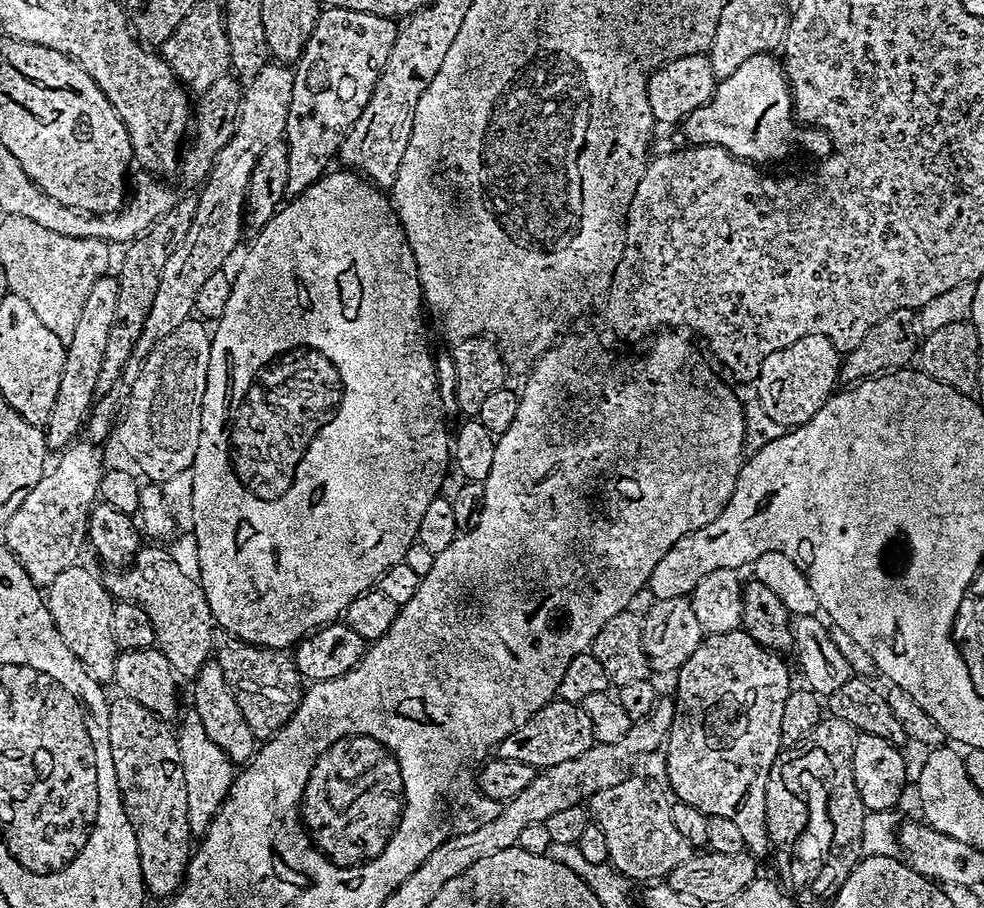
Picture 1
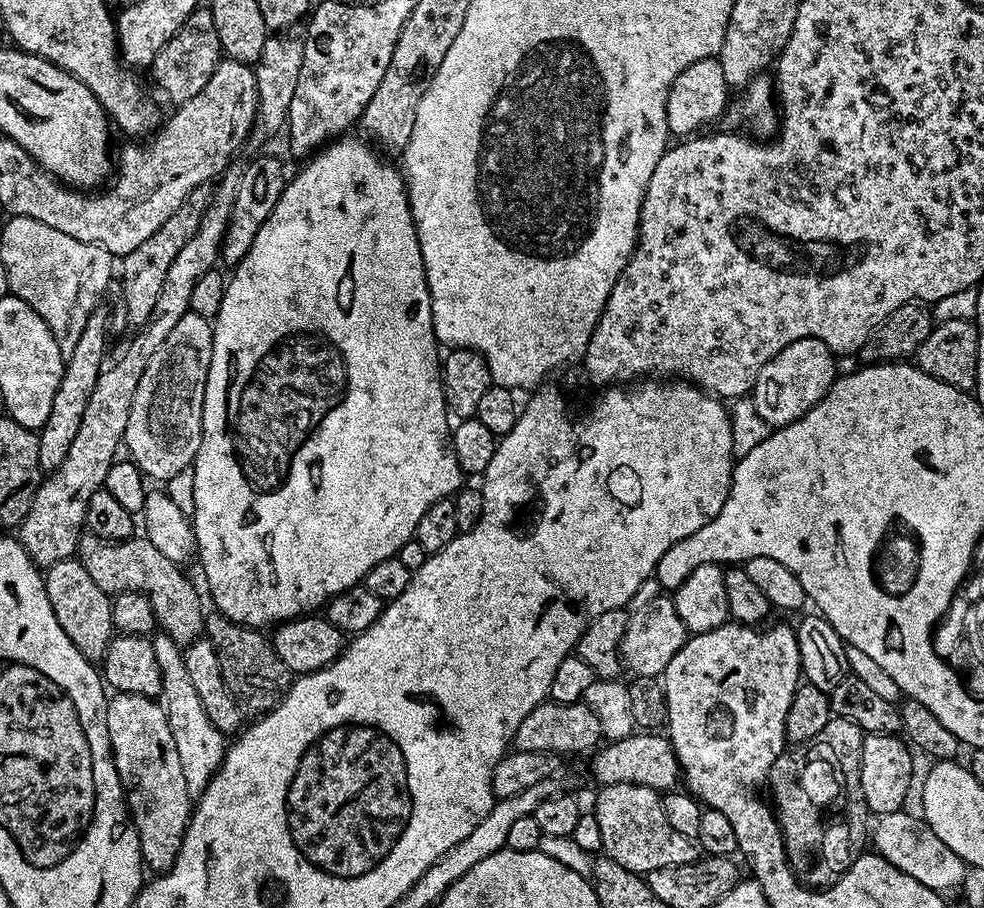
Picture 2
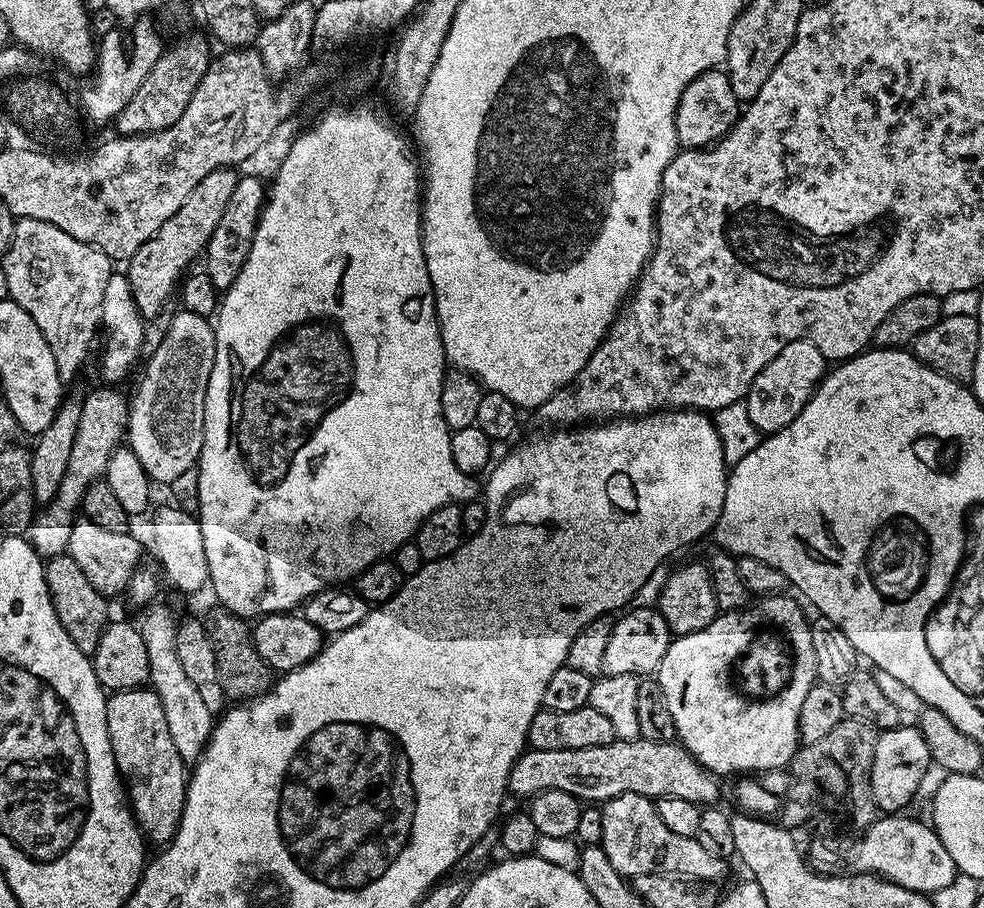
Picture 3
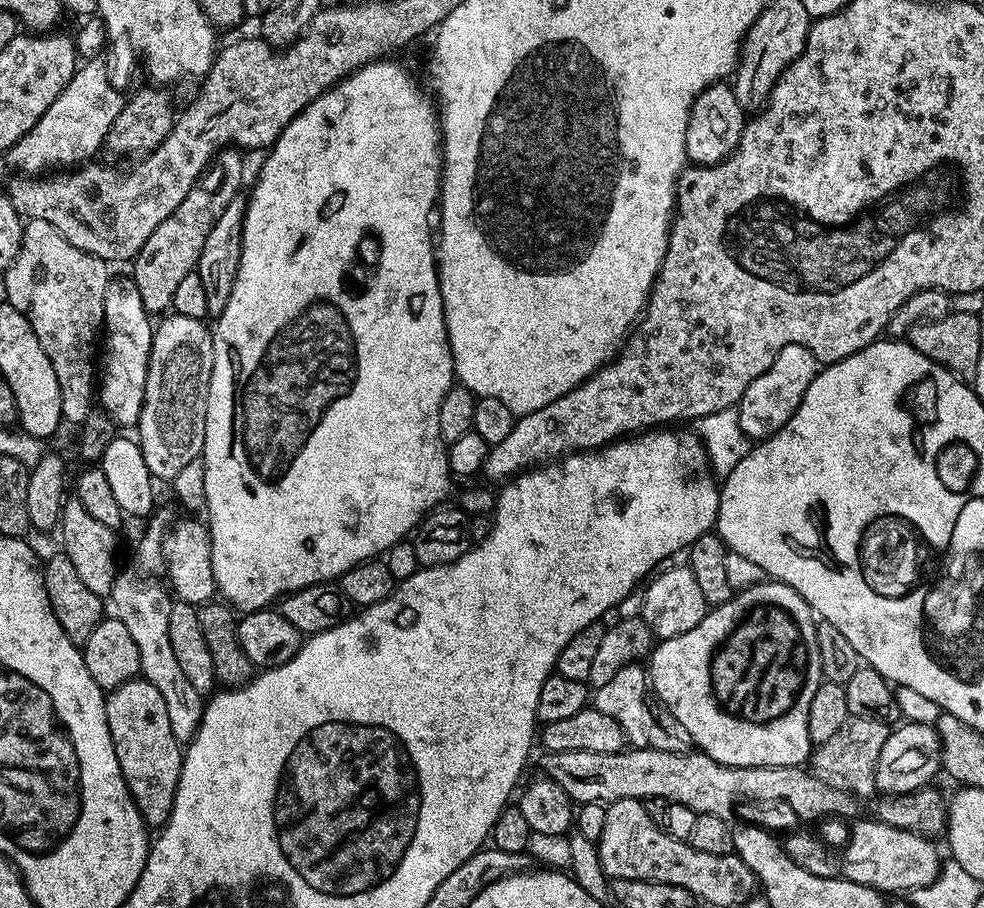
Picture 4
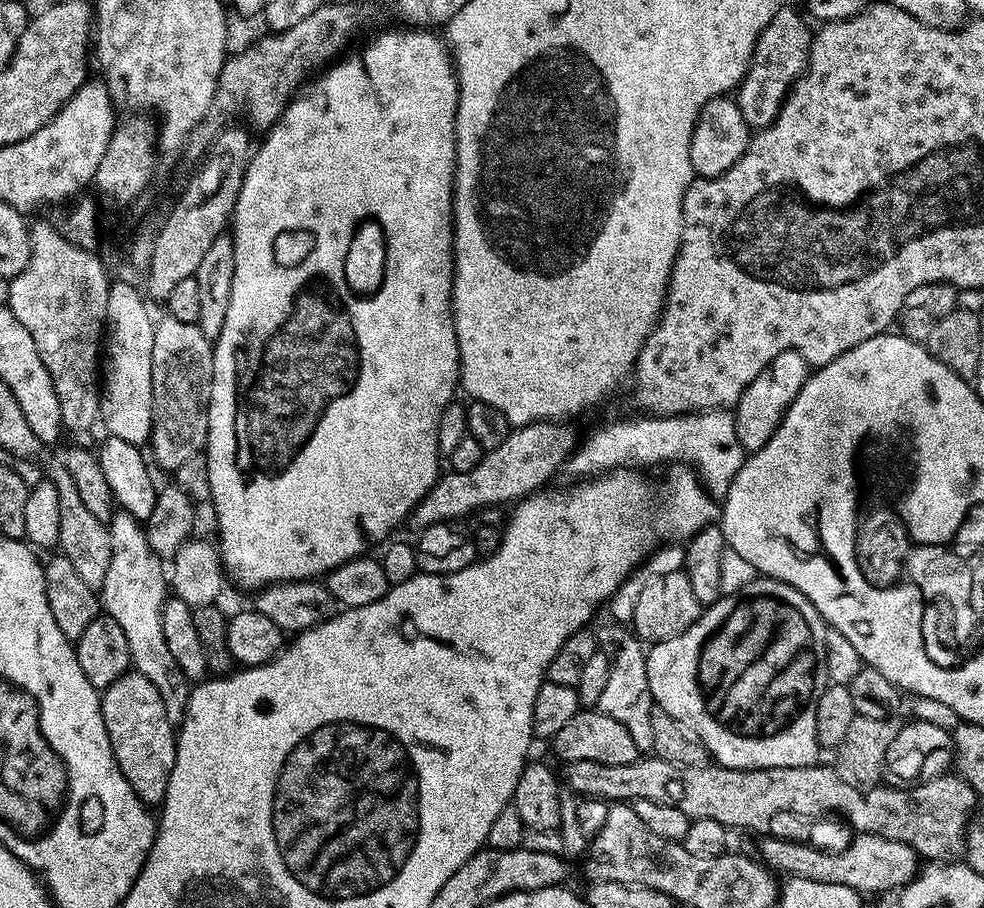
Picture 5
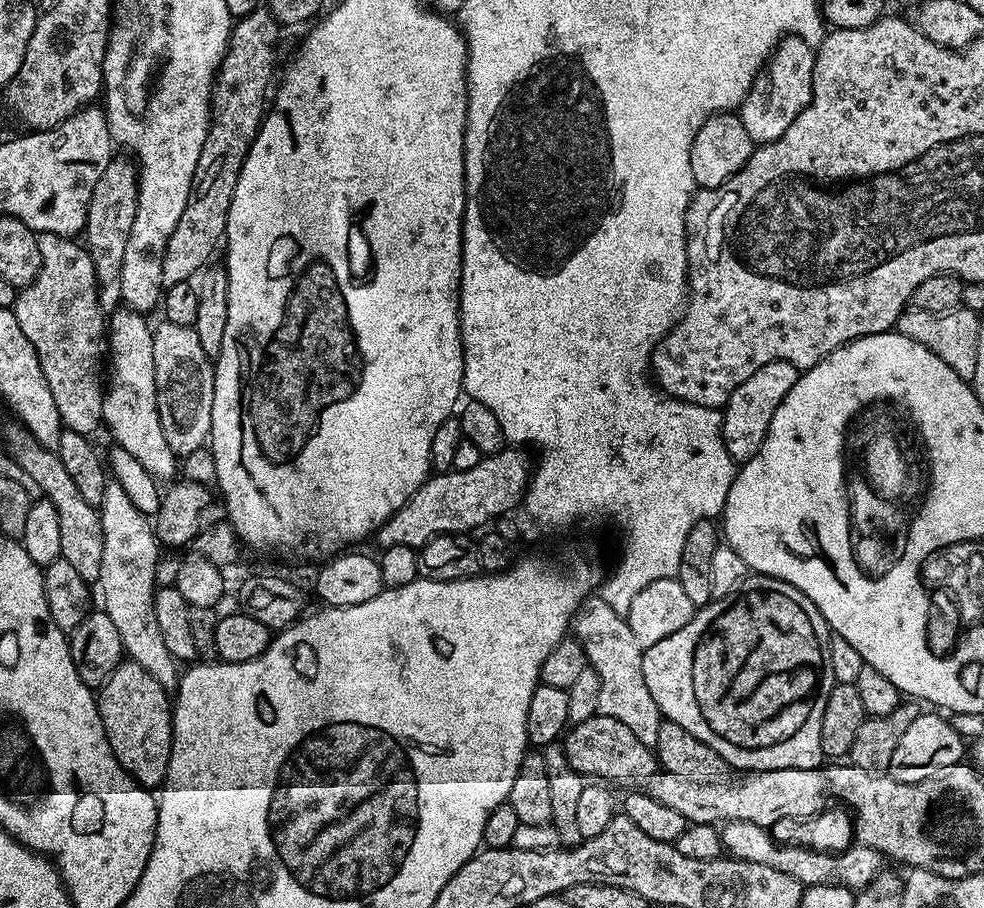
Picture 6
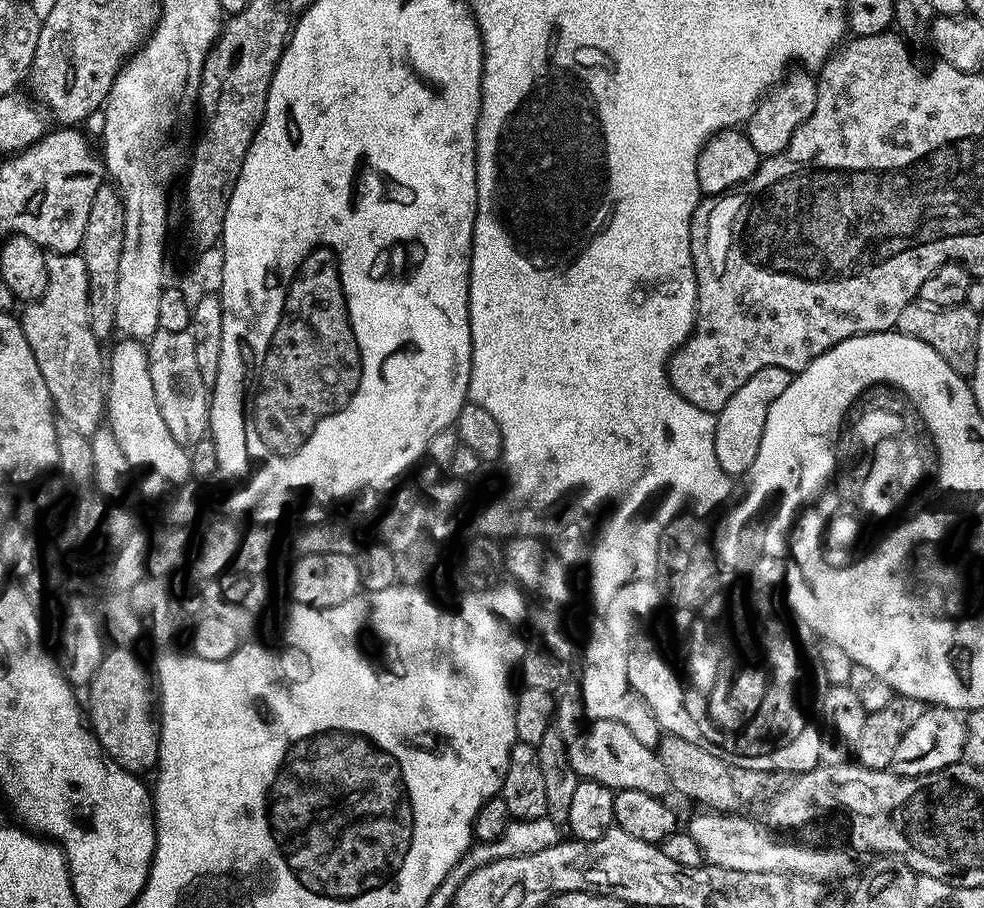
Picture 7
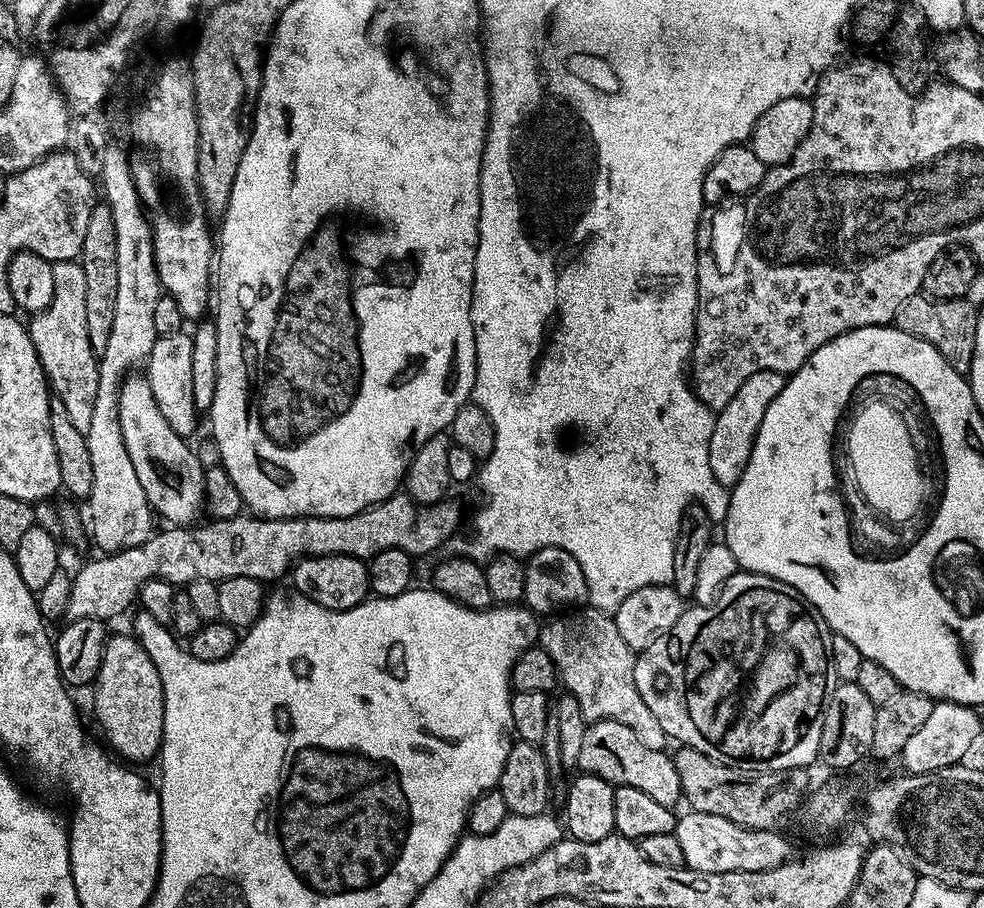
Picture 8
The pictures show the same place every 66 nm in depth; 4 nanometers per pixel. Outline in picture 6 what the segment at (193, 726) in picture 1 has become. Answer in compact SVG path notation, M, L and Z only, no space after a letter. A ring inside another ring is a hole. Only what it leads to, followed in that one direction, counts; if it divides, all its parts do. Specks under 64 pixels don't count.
M113 478L108 481L106 494L102 498L98 511L102 526L102 570L98 581L100 596L104 599L102 611L108 615L110 622L114 622L118 634L122 637L122 646L127 659L133 664L142 666L142 670L146 670L146 674L150 674L150 678L154 678L154 682L158 682L165 690L175 689L180 683L182 668L172 657L170 650L166 650L162 630L158 630L158 618L154 618L154 598L158 587L156 563L160 560L162 548L153 532L153 521L134 506L129 495Z

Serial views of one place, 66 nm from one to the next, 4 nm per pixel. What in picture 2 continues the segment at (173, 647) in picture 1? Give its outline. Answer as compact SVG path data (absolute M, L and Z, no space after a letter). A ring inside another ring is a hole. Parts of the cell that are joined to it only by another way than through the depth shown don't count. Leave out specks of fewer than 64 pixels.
M84 534L80 537L78 559L94 582L109 593L143 592L153 607L153 618L159 631L169 636L178 646L193 644L205 635L206 611L195 586L188 581L179 563L166 558L147 539L105 542L97 536Z

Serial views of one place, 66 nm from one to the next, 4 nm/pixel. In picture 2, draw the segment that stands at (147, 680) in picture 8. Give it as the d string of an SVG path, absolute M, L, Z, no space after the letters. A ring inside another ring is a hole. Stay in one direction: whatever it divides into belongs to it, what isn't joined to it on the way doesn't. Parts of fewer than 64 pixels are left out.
M121 692L113 695L108 700L108 709L106 710L106 726L108 727L108 737L112 747L112 761L116 764L116 772L120 775L120 784L124 787L126 793L126 803L130 813L130 819L137 832L140 833L140 858L144 862L145 869L152 874L163 874L174 866L174 862L180 853L180 847L184 841L184 833L188 831L188 822L194 811L194 797L188 792L186 778L182 775L182 762L178 759L178 746L174 746L174 734L170 734L168 725L168 716L164 713L163 707L155 699L149 696L139 696L129 692Z

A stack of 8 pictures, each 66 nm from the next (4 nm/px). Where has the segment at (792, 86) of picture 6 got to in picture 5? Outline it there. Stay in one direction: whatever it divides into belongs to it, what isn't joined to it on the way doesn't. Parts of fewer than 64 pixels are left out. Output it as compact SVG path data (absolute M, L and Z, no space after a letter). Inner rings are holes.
M795 7L780 8L770 18L766 30L758 38L752 51L752 60L748 63L748 72L735 89L734 99L746 118L749 129L768 128L778 118L784 105L784 99L808 67L808 55L814 35L813 29L794 10Z

